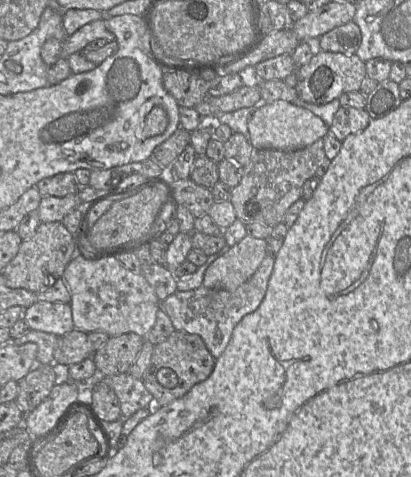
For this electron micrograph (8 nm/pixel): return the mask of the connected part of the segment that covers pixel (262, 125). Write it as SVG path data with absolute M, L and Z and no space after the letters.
M276 100L271 103L260 103L254 108L248 121L248 131L254 149L294 151L324 138L329 133L329 127L311 111L288 101Z

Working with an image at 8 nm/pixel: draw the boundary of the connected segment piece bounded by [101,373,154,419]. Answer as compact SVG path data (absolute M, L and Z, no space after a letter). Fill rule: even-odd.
M129 373L101 377L107 378L107 384L119 400L121 418L127 419L142 408L153 407L154 398L141 379L134 378Z

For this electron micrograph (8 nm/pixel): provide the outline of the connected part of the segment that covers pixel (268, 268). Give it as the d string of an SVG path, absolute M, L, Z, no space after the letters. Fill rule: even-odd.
M266 255L248 281L235 290L199 287L188 291L176 291L161 301L161 309L167 313L175 331L188 332L201 337L211 355L217 359L227 347L233 331L242 318L254 312L262 303L274 267L275 257Z

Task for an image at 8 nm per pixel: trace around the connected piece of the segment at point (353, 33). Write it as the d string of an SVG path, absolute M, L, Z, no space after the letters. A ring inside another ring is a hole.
M352 20L326 32L314 44L317 49L322 51L355 55L361 44L361 39L360 28Z

